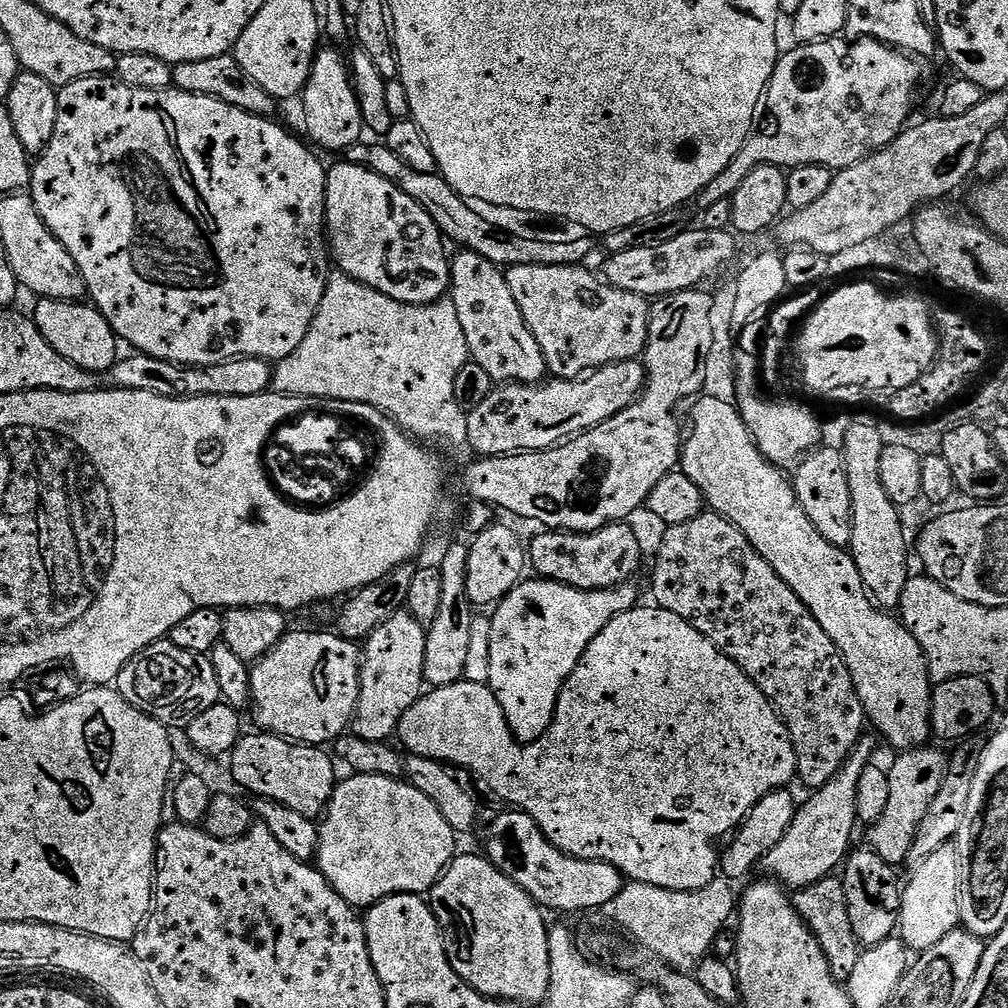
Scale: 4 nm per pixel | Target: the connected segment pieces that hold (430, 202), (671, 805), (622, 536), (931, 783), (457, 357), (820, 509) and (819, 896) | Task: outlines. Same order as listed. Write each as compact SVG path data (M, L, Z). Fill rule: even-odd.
M361 142L354 145L353 148L349 148L346 153L347 163L357 164L386 178L386 182L398 186L398 190L402 190L402 194L414 198L414 202L418 202L418 206L422 206L422 210L426 210L426 214L430 214L430 218L438 226L441 236L447 238L451 243L453 240L454 243L460 244L456 246L461 249L482 254L482 258L486 258L504 270L531 264L580 264L587 261L584 260L587 256L593 255L594 249L586 242L581 244L532 244L532 240L512 240L512 236L504 236L504 232L496 232L496 228L492 228L488 224L484 224L484 220L480 220L478 207L473 206L455 192L450 186L450 182L446 182L443 176L418 174L418 170L406 166L406 162L402 162L402 158L398 158L398 154L394 154L394 150L390 150L387 144L372 143L376 144Z
M637 606L618 614L603 628L598 638L594 638L594 642L586 646L578 666L574 666L570 678L566 678L562 686L552 724L546 734L542 734L542 738L538 738L533 744L520 744L514 739L506 722L506 714L502 714L502 706L498 706L487 684L475 684L465 679L456 684L425 691L420 700L414 702L414 706L410 706L406 714L402 714L398 740L409 748L407 751L411 755L439 760L448 766L461 764L462 767L469 768L474 775L481 776L485 786L498 799L508 803L505 805L534 818L542 834L546 834L546 838L558 850L574 858L610 862L610 866L618 869L629 881L662 886L675 892L702 890L702 886L717 879L721 853L718 848L716 852L716 840L723 841L729 834L735 833L754 805L766 798L766 794L787 789L788 783L797 779L792 739L772 703L762 694L762 690L754 686L752 679L734 661L719 652L714 642L698 634L698 630L690 626L690 622L678 618L678 614L670 614L670 610L655 606Z
M631 523L607 524L596 532L540 530L527 545L526 556L537 577L582 590L613 588L631 581L640 568L640 540Z
M921 746L904 750L887 769L890 782L890 802L886 802L886 810L882 810L882 818L875 820L867 829L867 847L879 854L887 864L900 866L910 854L910 846L914 842L914 834L918 834L918 826L922 818L926 818L926 810L930 810L930 802L934 802L934 794L938 794L938 786L942 786L942 778L946 767L945 753L940 753L933 746Z
M336 270L329 275L326 294L322 294L322 302L318 306L314 322L310 322L310 330L306 334L306 338L302 338L302 346L298 346L298 350L294 350L294 354L290 354L275 365L270 388L271 391L285 396L304 396L315 398L320 402L345 400L346 402L369 404L385 412L391 420L395 420L400 425L401 430L417 441L431 442L433 445L461 444L464 446L468 442L468 412L462 406L458 406L458 398L454 398L454 378L458 378L458 370L462 370L462 366L469 363L469 360L466 334L462 334L462 322L458 322L458 310L454 310L454 302L451 298L435 300L433 304L403 304L362 282L351 280L343 272Z
M817 447L795 465L791 473L792 489L796 491L798 502L814 522L814 530L834 546L847 549L852 543L852 503L850 502L850 482L846 482L844 454L839 447Z
M836 874L827 876L810 886L793 891L791 898L792 905L798 910L798 914L822 946L832 967L834 978L846 982L850 978L850 974L854 974L854 965L858 962L862 945L854 934L854 926L850 926L850 914L846 910L846 890L843 879Z

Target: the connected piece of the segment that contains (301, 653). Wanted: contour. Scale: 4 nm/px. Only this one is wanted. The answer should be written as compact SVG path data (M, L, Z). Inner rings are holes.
M289 631L274 650L251 665L252 707L250 716L256 719L257 729L282 736L298 744L328 746L349 731L352 715L358 706L360 693L360 661L362 652L351 640L343 640L335 631Z

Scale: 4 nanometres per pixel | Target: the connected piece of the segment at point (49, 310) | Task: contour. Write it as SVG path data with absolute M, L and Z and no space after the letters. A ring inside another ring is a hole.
M37 299L36 329L50 342L62 358L74 362L74 366L82 366L82 370L97 374L107 374L115 366L118 359L116 344L118 337L115 330L106 322L106 318L91 303L74 300L41 300Z

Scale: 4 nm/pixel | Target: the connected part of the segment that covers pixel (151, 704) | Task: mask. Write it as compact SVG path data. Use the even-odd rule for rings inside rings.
M170 642L152 644L142 650L118 674L114 687L126 702L169 729L187 729L198 714L210 710L221 699L214 666L203 652L187 652Z

